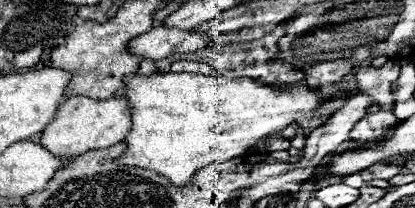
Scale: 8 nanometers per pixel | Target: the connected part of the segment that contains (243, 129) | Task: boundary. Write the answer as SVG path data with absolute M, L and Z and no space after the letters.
M153 72L149 76L129 74L123 78L123 98L129 102L131 128L125 136L127 150L117 158L121 166L137 166L165 176L175 186L185 186L191 182L193 174L213 162L227 162L245 154L257 140L271 134L279 134L289 122L299 120L317 112L323 106L319 94L305 90L305 82L277 90L273 86L263 86L249 78L213 78L203 74L175 74L175 72Z

